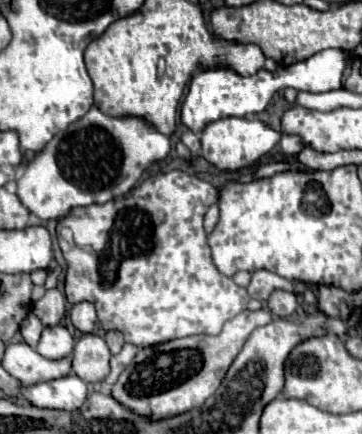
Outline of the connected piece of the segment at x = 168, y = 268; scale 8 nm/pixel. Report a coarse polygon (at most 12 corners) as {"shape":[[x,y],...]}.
{"shape":[[183,170],[57,224],[69,304],[139,348],[219,334],[217,190]]}

